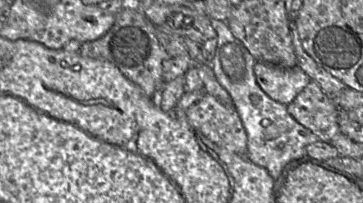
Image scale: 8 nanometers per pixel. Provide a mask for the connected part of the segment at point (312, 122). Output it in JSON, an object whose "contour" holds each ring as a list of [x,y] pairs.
{"contour":[[[314,81],[308,83],[287,105],[288,113],[299,124],[315,134],[319,141],[327,143],[340,133],[338,110],[334,100]]]}

